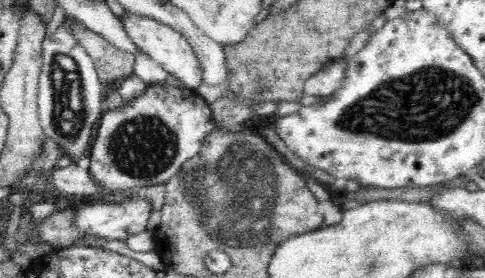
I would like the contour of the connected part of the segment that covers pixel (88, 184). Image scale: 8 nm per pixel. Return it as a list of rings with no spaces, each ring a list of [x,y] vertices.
[[[84,156],[77,163],[57,168],[51,176],[51,183],[57,186],[61,195],[101,196],[103,186],[95,181],[90,172],[91,159]]]

